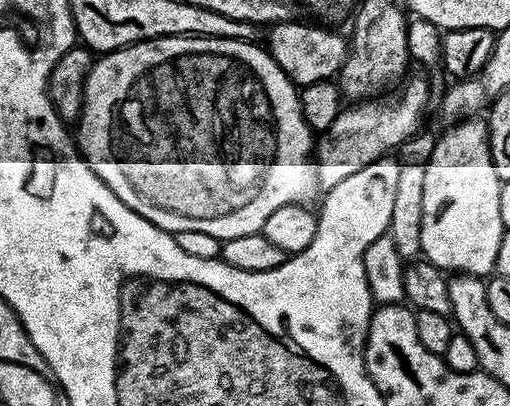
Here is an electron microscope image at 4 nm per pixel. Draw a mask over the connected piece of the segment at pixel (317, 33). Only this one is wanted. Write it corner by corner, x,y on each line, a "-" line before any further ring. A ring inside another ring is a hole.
271,23
264,40
264,46
270,56
284,69
284,73
299,88
313,83
330,81
342,70
348,54
348,39
338,31
329,31
326,27
317,27
314,23

